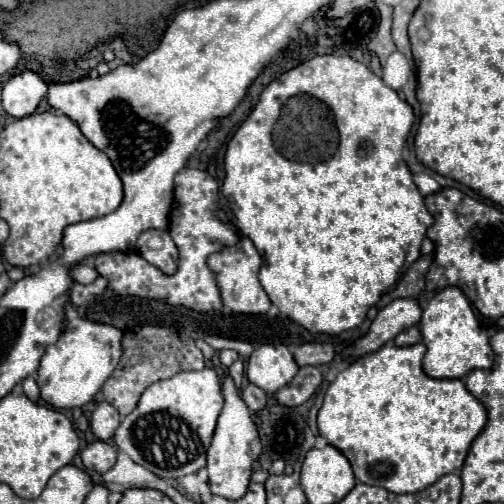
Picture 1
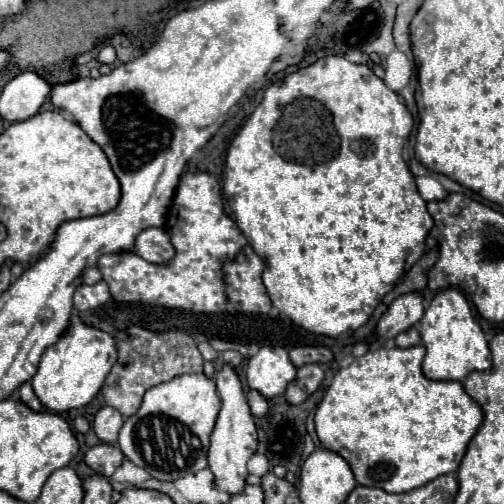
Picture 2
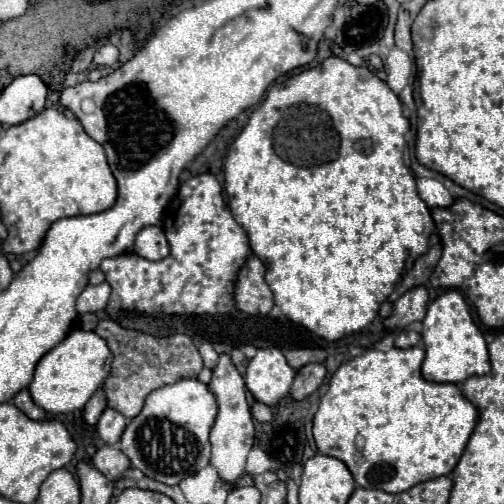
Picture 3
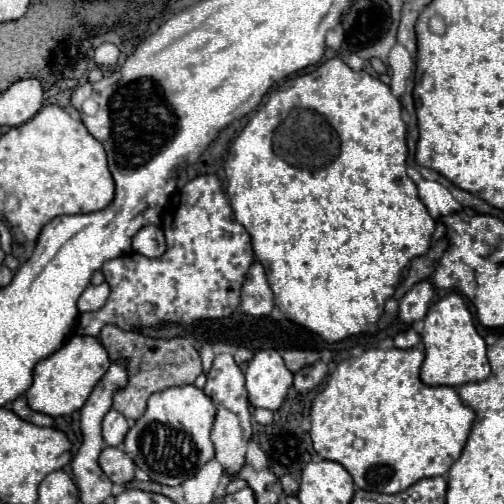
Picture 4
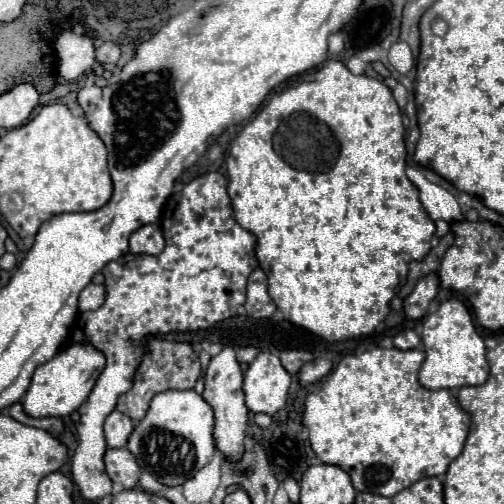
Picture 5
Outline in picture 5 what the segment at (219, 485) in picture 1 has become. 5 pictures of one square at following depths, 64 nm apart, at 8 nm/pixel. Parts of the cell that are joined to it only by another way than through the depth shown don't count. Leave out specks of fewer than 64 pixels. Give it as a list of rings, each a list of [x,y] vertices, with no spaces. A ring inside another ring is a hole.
[[[224,346],[220,354],[212,356],[206,376],[204,376],[204,400],[212,406],[216,424],[214,424],[214,438],[220,448],[220,452],[228,460],[240,460],[244,454],[244,436],[246,436],[246,426],[248,426],[248,410],[244,404],[244,392],[242,392],[242,368],[236,360],[234,348]]]

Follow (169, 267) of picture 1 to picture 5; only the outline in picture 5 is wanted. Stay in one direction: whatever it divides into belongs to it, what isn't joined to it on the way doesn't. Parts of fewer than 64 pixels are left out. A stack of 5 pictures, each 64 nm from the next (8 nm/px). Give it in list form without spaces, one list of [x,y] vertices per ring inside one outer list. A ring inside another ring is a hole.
[[[146,224],[130,236],[130,250],[134,254],[160,254],[165,247],[162,229],[158,224]]]

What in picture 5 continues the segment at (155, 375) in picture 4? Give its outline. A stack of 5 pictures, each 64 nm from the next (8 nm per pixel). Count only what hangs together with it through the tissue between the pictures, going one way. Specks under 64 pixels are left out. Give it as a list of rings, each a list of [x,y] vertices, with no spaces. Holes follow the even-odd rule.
[[[150,340],[150,352],[144,356],[140,362],[136,376],[134,376],[134,386],[118,398],[118,410],[128,414],[134,422],[140,422],[148,410],[148,404],[154,394],[164,392],[164,390],[190,390],[194,388],[196,380],[200,378],[200,360],[194,354],[192,346],[186,342],[166,342],[166,340]]]

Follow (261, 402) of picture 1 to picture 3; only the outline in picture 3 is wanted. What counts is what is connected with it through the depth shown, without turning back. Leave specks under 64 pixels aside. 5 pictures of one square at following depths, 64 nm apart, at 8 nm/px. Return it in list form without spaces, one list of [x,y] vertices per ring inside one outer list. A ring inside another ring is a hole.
[[[254,402],[252,406],[252,416],[258,420],[258,422],[270,422],[272,420],[272,410],[260,402]]]

